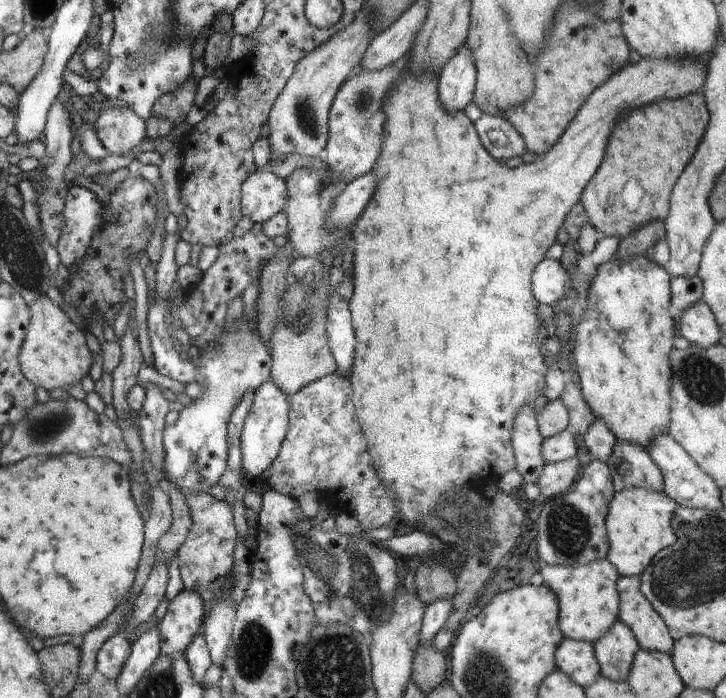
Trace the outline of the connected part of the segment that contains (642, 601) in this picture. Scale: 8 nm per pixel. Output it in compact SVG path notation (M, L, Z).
M619 576L619 618L636 636L639 648L671 654L675 640L662 617L640 590L641 576Z

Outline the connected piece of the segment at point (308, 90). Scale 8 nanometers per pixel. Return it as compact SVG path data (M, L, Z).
M364 6L354 14L354 20L338 32L326 40L322 46L318 46L299 60L293 69L292 76L286 82L282 92L278 95L272 108L270 110L268 124L270 127L270 134L267 138L271 148L271 162L280 158L280 156L288 156L288 154L298 154L308 158L314 158L318 155L320 150L324 149L327 143L329 132L329 112L333 104L333 100L338 92L338 89L348 80L352 75L351 72L357 69L368 50L368 46L372 42L373 37L376 35L377 30L377 14L364 10Z

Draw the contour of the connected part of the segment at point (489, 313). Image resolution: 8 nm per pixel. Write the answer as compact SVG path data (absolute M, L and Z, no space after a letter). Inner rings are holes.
M641 58L638 64L628 63L590 94L562 136L542 158L538 158L535 162L520 164L515 168L508 168L504 162L497 161L482 146L474 123L466 113L448 114L442 108L438 100L438 77L432 70L422 76L414 76L410 70L403 69L402 80L398 82L398 86L394 86L394 90L382 104L382 110L386 114L386 124L382 130L382 150L372 170L376 174L376 192L372 194L368 208L357 218L358 222L354 224L354 232L352 232L356 246L354 246L354 296L350 302L350 310L352 310L354 332L356 332L356 346L354 346L354 364L350 368L351 373L348 377L353 390L354 412L366 437L374 468L396 507L397 517L393 526L400 523L404 526L414 526L416 531L431 532L425 524L424 516L436 517L440 500L452 499L456 503L458 499L462 499L465 488L482 494L486 485L496 484L506 472L516 468L511 444L514 419L518 416L520 408L524 408L526 404L533 404L544 392L544 379L548 369L555 366L560 348L565 344L557 339L556 326L553 322L543 324L537 317L539 302L534 298L531 289L534 268L545 258L550 246L557 242L558 230L562 228L566 216L574 205L579 203L584 187L600 168L606 154L608 134L614 122L618 120L618 116L620 114L624 116L634 108L647 107L650 103L684 98L687 94L701 92L706 76L707 70L704 64L691 58L678 58L678 60ZM541 344L545 344L548 358L540 352Z

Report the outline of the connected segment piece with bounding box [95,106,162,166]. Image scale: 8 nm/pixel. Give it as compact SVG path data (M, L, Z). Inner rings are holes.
M128 106L101 110L95 122L95 133L108 154L126 156L132 152L142 165L162 163L157 151L140 150L146 137L146 123Z

